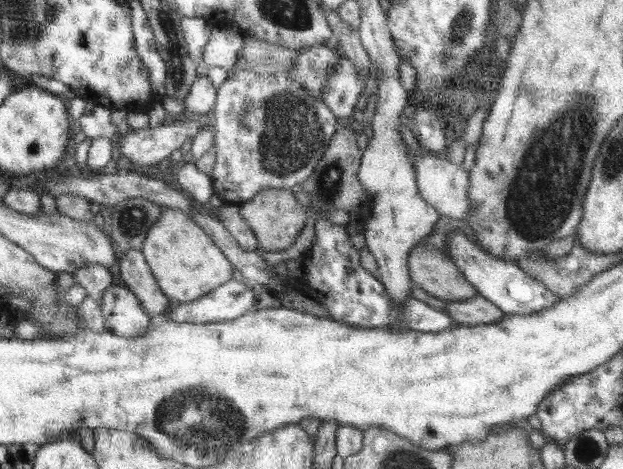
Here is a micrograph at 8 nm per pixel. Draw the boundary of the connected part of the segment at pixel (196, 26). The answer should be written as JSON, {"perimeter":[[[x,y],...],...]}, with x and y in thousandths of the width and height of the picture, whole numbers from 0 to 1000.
{"perimeter":[[[289,36],[289,53],[300,94],[303,124],[310,128],[313,145],[324,128],[332,90],[339,81],[339,58],[326,36]]]}

